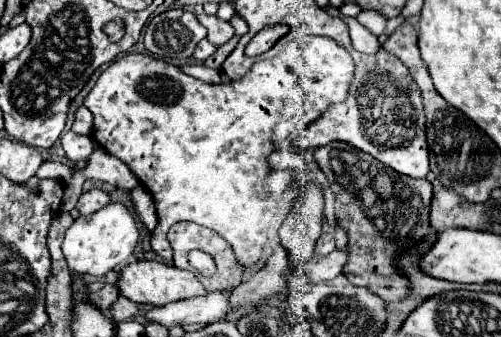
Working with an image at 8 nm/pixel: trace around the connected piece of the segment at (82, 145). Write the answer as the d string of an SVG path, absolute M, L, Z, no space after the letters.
M72 130L62 136L62 146L66 150L66 156L72 162L86 160L92 154L92 150L94 150L94 142L92 142L90 136L82 136L82 134L76 134Z

